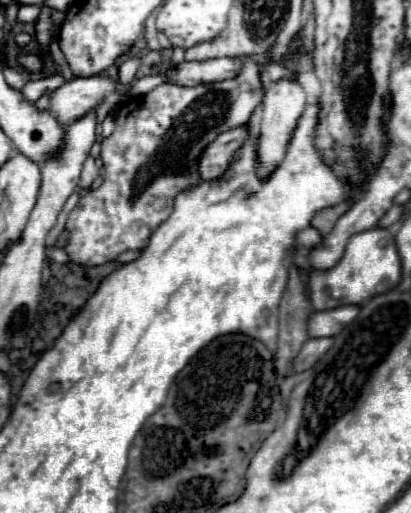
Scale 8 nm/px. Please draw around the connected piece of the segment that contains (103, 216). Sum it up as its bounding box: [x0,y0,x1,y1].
[65,61,265,265]

